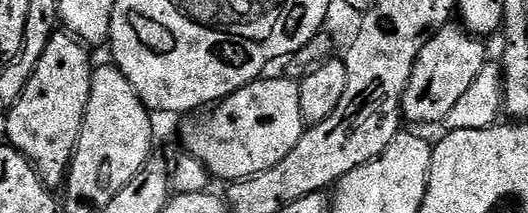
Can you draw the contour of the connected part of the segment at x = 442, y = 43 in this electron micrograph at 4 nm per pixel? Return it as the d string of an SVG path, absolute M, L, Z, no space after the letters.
M445 23L439 26L416 52L410 77L403 95L400 96L400 108L407 120L409 117L412 121L443 122L450 107L454 107L454 103L466 93L470 83L477 78L478 71L486 63L484 41L459 24L452 24Z

